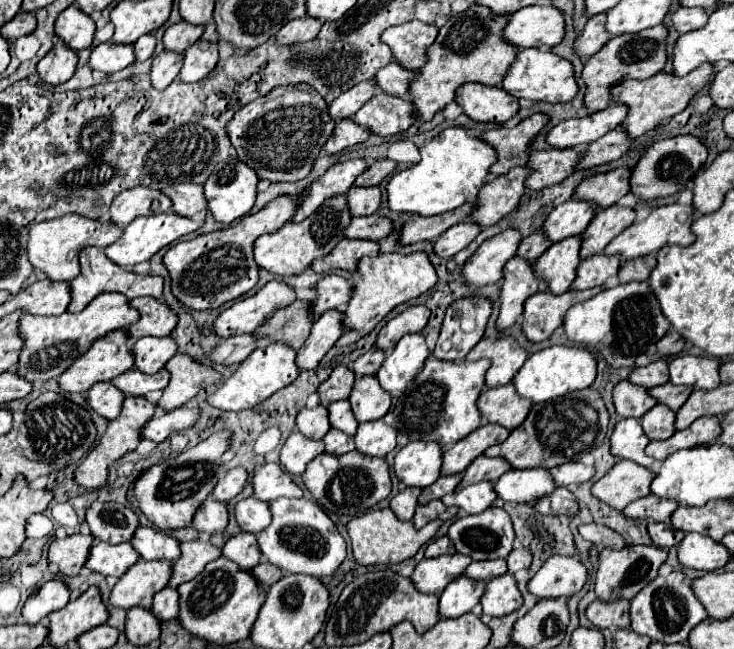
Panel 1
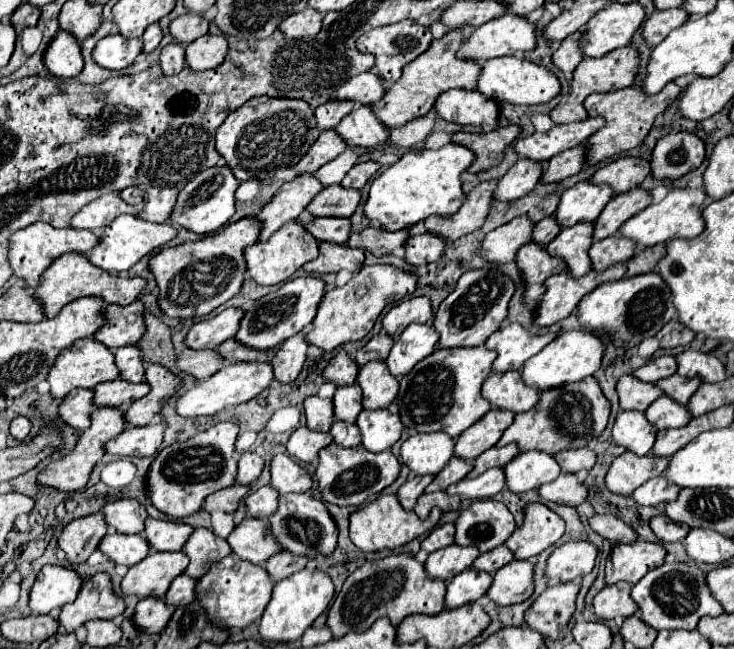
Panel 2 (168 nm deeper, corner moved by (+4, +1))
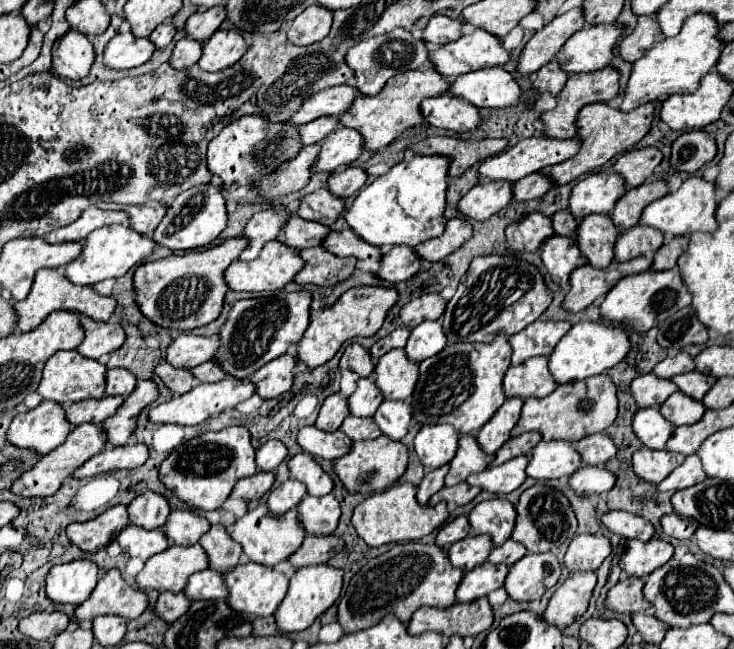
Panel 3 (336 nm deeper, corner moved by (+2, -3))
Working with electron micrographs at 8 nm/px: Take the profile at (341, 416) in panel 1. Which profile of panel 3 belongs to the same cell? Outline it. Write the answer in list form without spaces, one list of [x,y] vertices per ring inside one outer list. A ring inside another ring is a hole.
[[[372,376],[368,378],[360,378],[358,382],[358,388],[356,392],[348,398],[348,404],[350,404],[350,410],[354,416],[360,416],[360,418],[366,418],[366,416],[374,416],[378,406],[384,402],[384,396],[382,392],[378,390],[376,382],[372,380]]]

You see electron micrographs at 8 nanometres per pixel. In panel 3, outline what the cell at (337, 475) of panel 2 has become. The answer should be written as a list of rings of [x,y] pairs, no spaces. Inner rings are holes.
[[[380,436],[376,440],[354,442],[352,450],[336,460],[334,472],[348,492],[352,494],[360,492],[364,496],[370,496],[374,492],[382,492],[388,486],[392,486],[404,474],[406,464],[408,464],[408,448],[402,442],[390,440],[388,436]]]

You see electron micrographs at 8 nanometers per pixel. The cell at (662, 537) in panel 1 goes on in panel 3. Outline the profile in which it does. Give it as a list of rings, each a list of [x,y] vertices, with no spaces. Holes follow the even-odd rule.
[[[666,514],[662,518],[662,528],[668,536],[674,536],[674,538],[690,538],[696,528],[698,528],[698,522],[694,520],[686,520],[686,518],[680,518],[678,514]]]

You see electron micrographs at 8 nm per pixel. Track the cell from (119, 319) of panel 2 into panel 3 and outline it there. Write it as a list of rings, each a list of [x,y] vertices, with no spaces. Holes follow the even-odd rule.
[[[80,318],[80,326],[84,328],[84,340],[76,350],[84,358],[98,360],[104,354],[110,354],[110,350],[116,350],[126,338],[120,324],[90,322],[90,318]]]

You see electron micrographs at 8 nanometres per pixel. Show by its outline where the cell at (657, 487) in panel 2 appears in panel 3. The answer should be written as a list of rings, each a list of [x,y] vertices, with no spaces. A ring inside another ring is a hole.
[[[690,454],[684,460],[684,464],[680,464],[662,484],[658,484],[658,490],[682,490],[702,480],[706,480],[706,472],[702,470],[702,460],[698,454]]]

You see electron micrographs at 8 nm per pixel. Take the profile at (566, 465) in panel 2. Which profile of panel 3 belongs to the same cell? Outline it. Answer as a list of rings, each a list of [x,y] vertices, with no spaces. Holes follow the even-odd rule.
[[[606,432],[590,434],[590,436],[582,438],[580,442],[576,442],[576,446],[578,446],[578,452],[582,454],[584,464],[602,466],[612,456],[616,456],[616,444],[612,442],[612,438]]]

